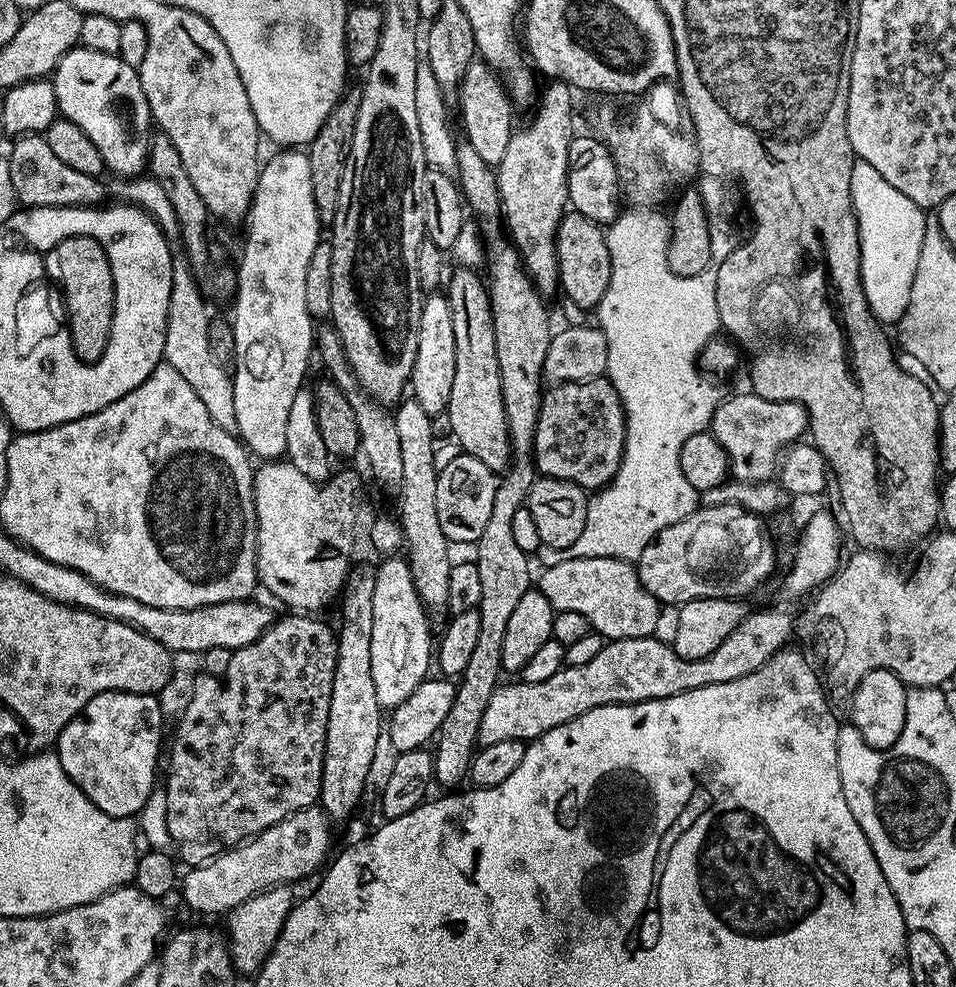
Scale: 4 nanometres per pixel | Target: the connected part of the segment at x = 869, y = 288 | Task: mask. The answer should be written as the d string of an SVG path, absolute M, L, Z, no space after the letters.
M856 160L850 174L852 205L856 211L860 235L860 277L866 302L872 315L881 325L895 325L903 316L910 301L918 256L922 251L926 232L925 209L910 202L902 190L894 190L874 166Z

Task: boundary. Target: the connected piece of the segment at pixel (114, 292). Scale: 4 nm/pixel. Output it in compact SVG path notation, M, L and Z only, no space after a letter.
M62 236L56 250L42 252L42 278L54 298L54 310L72 324L72 338L68 348L72 348L72 358L86 368L98 366L112 340L116 312L118 312L118 284L114 284L114 274L98 244L80 236Z

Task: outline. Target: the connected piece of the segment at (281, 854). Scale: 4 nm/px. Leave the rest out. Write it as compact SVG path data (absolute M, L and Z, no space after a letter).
M319 806L303 808L290 814L257 836L221 852L207 864L189 867L185 876L183 873L178 888L183 903L188 903L196 912L227 914L251 896L268 888L278 884L295 885L295 880L310 875L320 863L323 865L329 859L328 847L332 844L332 832L328 827L330 821Z

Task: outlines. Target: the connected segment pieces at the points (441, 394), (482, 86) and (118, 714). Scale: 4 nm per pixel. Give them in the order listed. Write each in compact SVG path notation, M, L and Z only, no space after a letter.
M432 294L424 300L418 322L418 354L410 381L410 396L433 418L447 413L450 390L454 387L454 322L450 319L450 302L447 295Z
M474 62L466 70L460 83L459 104L460 118L468 134L466 142L474 146L474 150L482 157L482 162L493 166L500 164L502 157L506 155L506 145L510 143L514 131L514 123L512 124L514 105L512 99L508 97L504 81L489 64Z
M103 692L65 726L55 742L63 770L86 798L108 815L135 817L157 787L156 763L161 763L160 735L164 712L155 695L143 692Z

